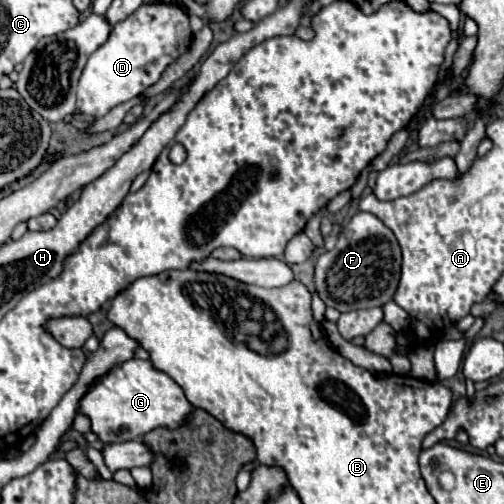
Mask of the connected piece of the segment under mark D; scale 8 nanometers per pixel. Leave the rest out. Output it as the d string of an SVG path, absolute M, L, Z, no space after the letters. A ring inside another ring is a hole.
M174 3L142 5L130 17L116 23L108 41L88 57L78 81L78 111L92 117L104 117L116 105L138 97L160 79L162 71L174 59L188 51L190 43L192 31L182 7Z

